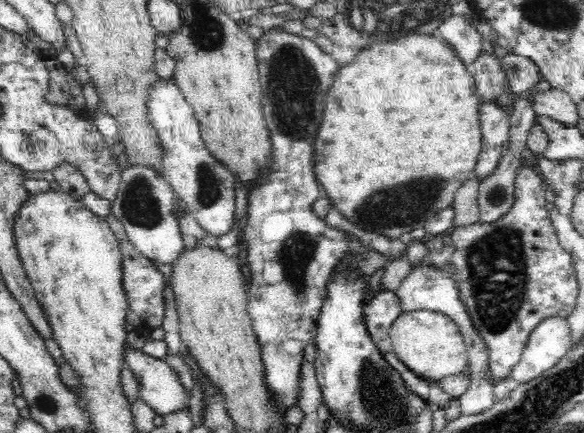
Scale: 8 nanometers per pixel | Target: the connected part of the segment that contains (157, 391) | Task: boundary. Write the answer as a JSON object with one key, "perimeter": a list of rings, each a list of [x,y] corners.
{"perimeter":[[[125,344],[125,364],[127,368],[135,375],[139,384],[138,396],[141,401],[151,406],[156,414],[165,416],[171,413],[183,410],[189,406],[191,393],[183,389],[183,382],[178,372],[174,371],[166,359],[149,356],[142,348],[135,349],[131,344]]]}

